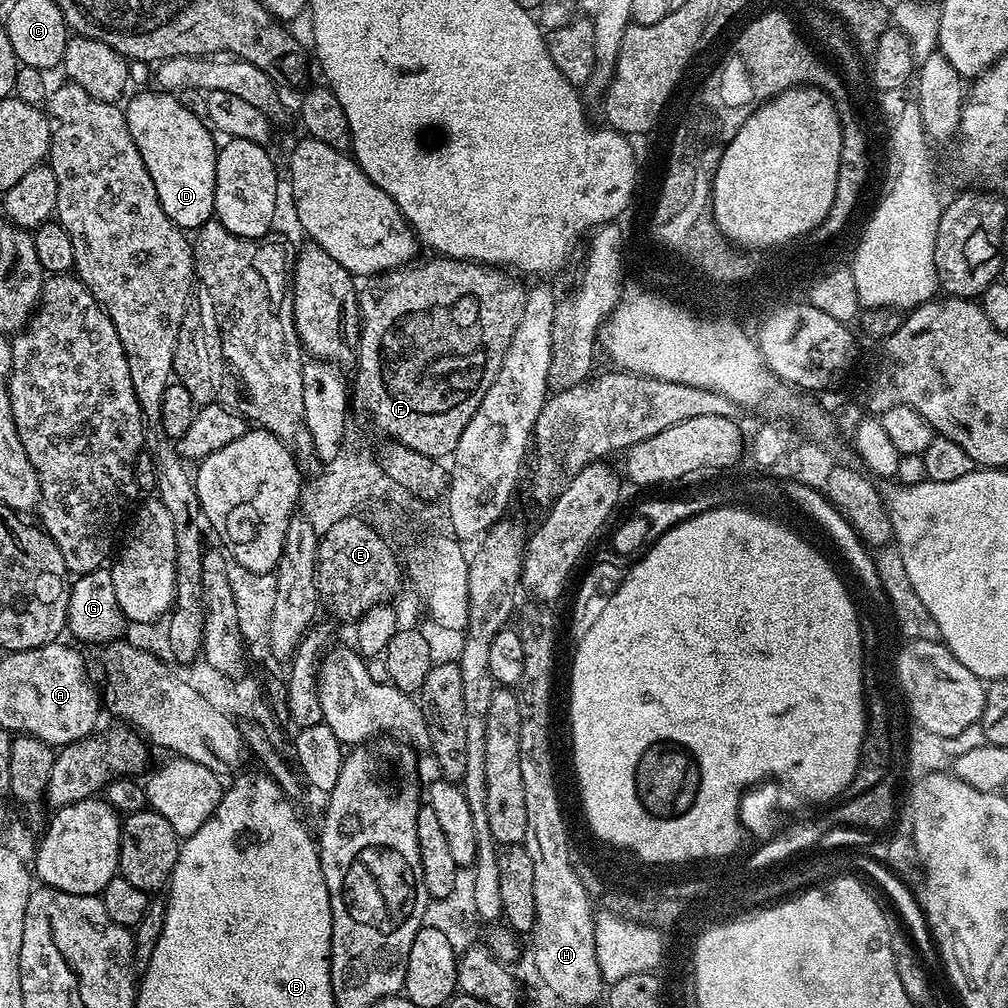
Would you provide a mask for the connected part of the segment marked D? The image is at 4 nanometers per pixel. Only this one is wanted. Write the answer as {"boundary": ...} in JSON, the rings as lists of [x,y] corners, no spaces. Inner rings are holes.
{"boundary":[[[151,91],[138,93],[124,108],[130,138],[134,138],[134,146],[138,146],[150,178],[154,178],[162,210],[180,228],[198,230],[214,216],[217,141],[212,141],[209,125],[186,110],[175,95]]]}

